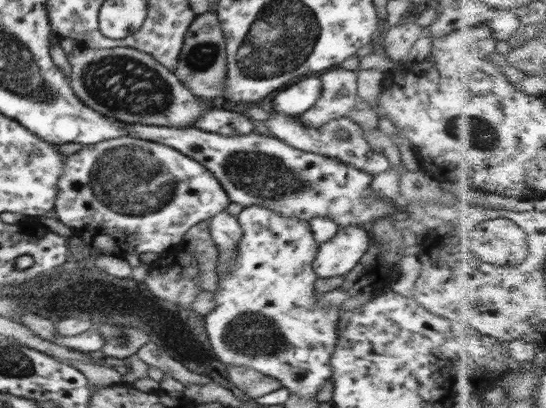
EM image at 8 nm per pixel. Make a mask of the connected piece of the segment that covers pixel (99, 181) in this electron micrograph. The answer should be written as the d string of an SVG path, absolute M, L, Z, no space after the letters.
M132 136L117 137L114 139L104 140L92 145L83 144L82 149L68 156L63 161L63 172L58 178L58 197L54 203L53 214L62 221L64 225L70 227L70 233L78 237L79 244L83 249L83 254L87 257L89 263L94 263L98 256L114 256L126 259L127 255L140 255L141 253L158 253L172 249L183 239L183 235L192 227L210 219L216 214L225 211L230 205L229 198L220 186L220 182L198 161L180 153L177 149L169 145L162 145L158 142L143 140Z

